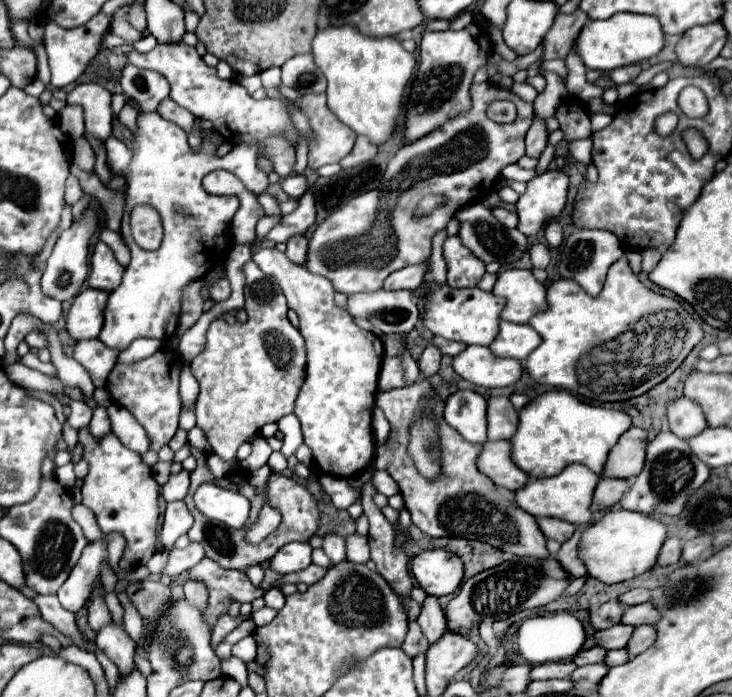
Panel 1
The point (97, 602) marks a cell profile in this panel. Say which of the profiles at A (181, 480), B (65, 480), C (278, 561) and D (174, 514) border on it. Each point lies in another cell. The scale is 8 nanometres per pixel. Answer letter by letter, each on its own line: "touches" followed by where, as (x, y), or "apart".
A: apart
B: apart
C: apart
D: apart

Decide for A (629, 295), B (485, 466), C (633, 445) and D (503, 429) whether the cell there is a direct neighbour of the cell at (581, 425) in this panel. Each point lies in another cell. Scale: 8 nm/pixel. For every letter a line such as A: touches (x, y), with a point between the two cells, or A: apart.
A: touches (565, 390)
B: touches (514, 460)
C: touches (613, 447)
D: touches (517, 425)

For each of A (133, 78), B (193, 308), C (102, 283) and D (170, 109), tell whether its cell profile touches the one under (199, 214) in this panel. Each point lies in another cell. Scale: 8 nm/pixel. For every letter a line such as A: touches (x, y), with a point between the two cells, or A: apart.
A: touches (147, 111)
B: touches (181, 303)
C: touches (120, 282)
D: touches (171, 121)

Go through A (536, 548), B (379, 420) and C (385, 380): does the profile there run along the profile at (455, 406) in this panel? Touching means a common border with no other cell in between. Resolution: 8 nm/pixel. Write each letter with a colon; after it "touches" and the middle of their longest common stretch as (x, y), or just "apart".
A: touches (457, 429)
B: apart
C: apart

